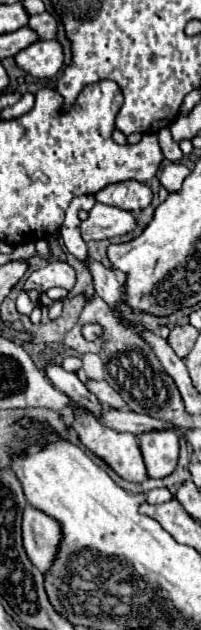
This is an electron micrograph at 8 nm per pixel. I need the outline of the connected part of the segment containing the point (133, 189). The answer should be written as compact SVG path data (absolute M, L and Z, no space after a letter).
M119 181L95 193L95 199L99 203L113 205L131 213L139 213L141 209L145 209L151 203L151 197L151 189L139 181Z

